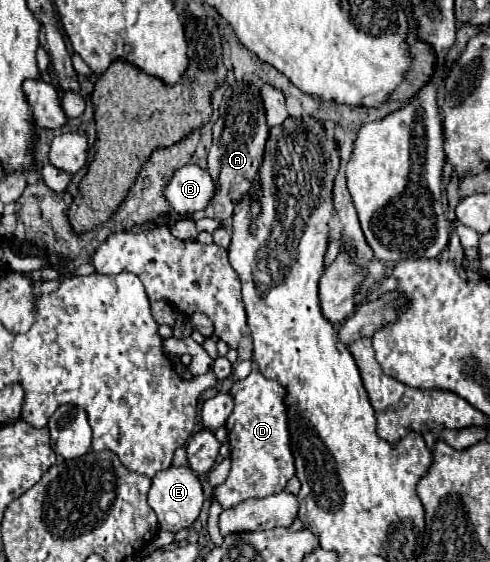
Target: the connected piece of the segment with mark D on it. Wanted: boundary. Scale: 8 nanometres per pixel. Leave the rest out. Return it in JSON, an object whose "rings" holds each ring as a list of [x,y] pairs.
{"rings":[[[254,370],[248,378],[234,382],[232,396],[236,406],[226,420],[232,468],[226,482],[214,490],[214,498],[220,500],[224,510],[248,498],[264,498],[282,492],[286,482],[296,474],[290,452],[286,406],[282,402],[284,388]]]}

